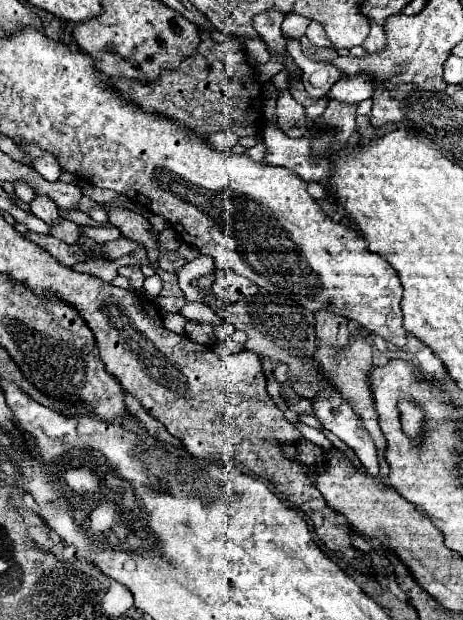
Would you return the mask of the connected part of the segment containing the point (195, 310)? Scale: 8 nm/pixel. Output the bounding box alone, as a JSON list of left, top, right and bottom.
[180,302,224,326]

